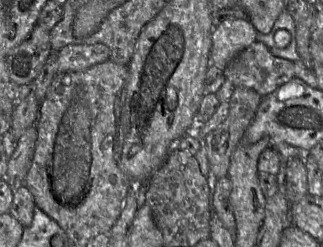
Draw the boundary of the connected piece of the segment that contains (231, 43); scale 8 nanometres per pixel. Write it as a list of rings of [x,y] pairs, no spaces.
[[[223,19],[212,30],[211,64],[223,72],[230,62],[256,40],[256,29],[245,19]]]

